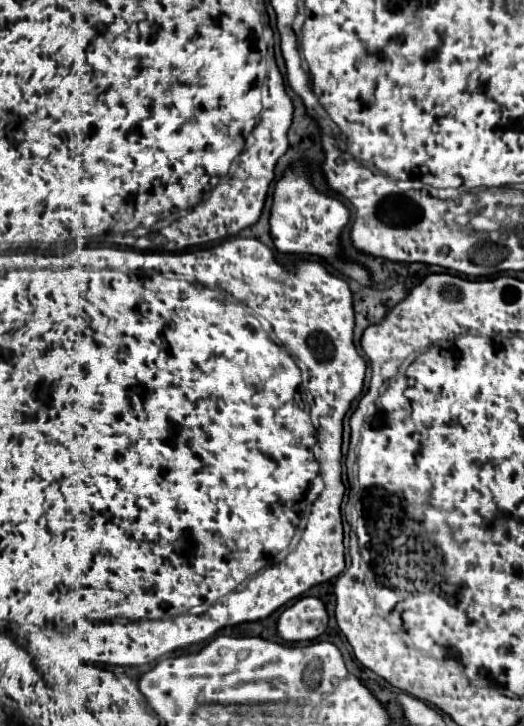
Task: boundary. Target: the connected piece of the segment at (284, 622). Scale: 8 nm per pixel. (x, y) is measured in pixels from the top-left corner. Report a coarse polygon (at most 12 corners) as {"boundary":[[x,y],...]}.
{"boundary":[[301,597],[277,623],[285,641],[317,639],[329,623],[325,603]]}

